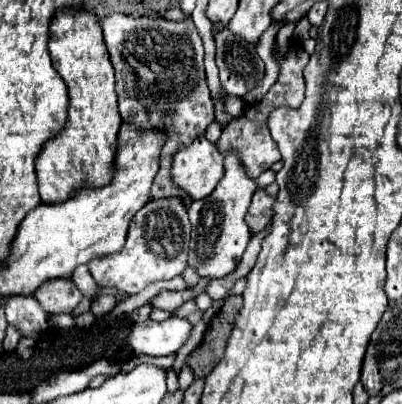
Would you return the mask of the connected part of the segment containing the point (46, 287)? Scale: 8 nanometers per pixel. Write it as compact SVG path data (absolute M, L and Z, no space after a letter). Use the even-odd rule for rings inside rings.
M50 279L36 289L34 299L42 305L46 313L56 315L56 313L72 313L74 307L80 303L82 293L72 279Z

